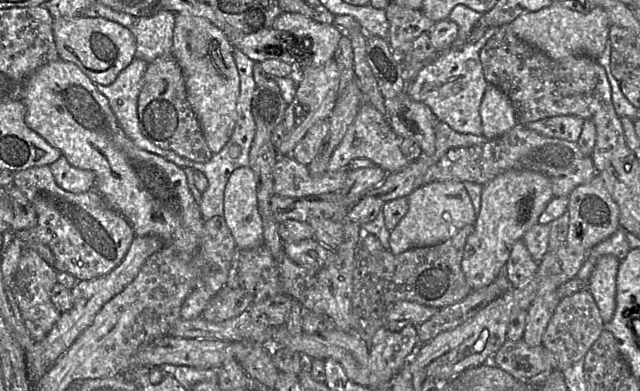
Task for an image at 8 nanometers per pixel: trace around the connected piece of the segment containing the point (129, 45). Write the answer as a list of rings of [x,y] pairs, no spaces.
[[[103,17],[58,18],[53,22],[58,58],[74,63],[96,85],[106,86],[136,57],[136,41],[130,28]]]

